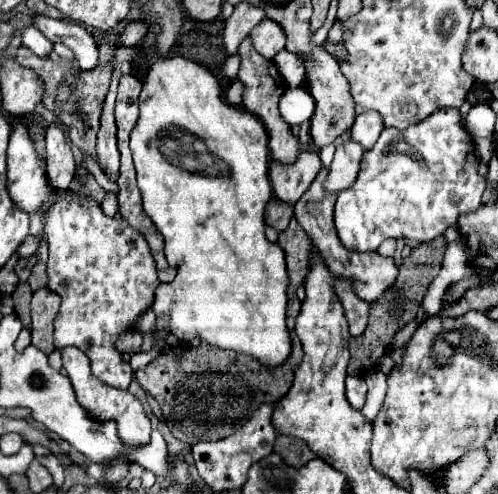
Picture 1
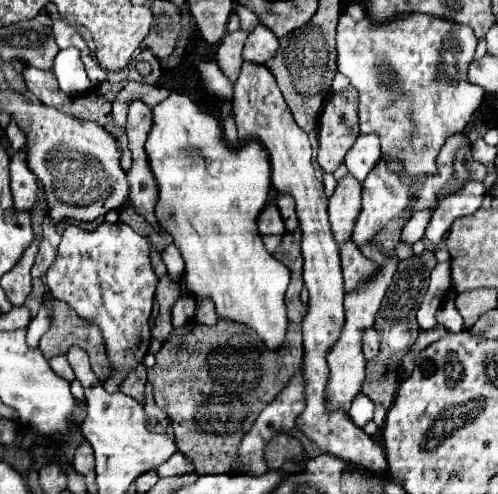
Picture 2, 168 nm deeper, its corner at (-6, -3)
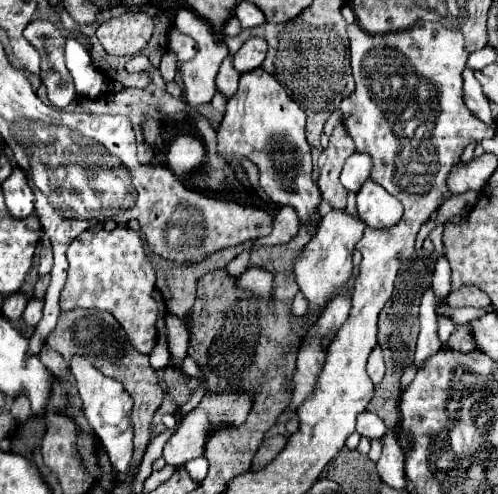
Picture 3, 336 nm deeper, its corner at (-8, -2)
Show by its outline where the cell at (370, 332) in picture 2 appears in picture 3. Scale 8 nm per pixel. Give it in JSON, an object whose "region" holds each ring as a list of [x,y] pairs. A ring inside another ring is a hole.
{"region":[[[374,347],[374,351],[370,353],[368,359],[368,377],[372,379],[374,385],[378,385],[384,377],[384,359],[382,359],[382,349]]]}

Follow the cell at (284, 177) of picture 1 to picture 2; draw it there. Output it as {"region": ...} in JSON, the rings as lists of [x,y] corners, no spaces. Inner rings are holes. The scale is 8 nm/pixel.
{"region":[[[280,194],[278,196],[278,208],[280,208],[280,214],[286,222],[286,230],[292,232],[298,228],[298,216],[296,216],[296,202],[292,196],[288,194]]]}

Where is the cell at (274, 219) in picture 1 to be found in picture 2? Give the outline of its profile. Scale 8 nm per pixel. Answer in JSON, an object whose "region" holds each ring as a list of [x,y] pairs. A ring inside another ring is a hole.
{"region":[[[268,204],[268,206],[262,210],[260,220],[258,220],[258,228],[260,228],[260,234],[276,234],[276,236],[286,234],[284,220],[282,220],[282,216],[280,216],[280,210],[278,210],[274,204]]]}

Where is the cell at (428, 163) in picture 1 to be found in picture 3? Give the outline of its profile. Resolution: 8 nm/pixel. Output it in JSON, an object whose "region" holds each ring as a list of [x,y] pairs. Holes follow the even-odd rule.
{"region":[[[370,179],[356,193],[358,215],[372,229],[390,229],[402,217],[402,203]]]}

